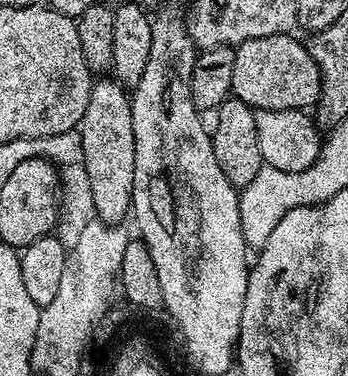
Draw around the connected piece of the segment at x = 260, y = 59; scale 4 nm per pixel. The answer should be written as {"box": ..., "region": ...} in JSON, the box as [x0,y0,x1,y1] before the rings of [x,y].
{"box":[231,34,321,111],"region":[[[291,34],[277,36],[257,36],[257,40],[245,40],[234,47],[233,84],[231,93],[252,110],[306,110],[310,111],[319,101],[321,92],[321,72],[307,51],[306,45],[298,42]]]}

